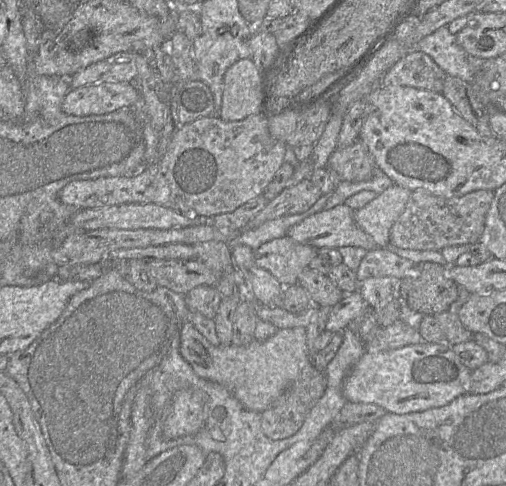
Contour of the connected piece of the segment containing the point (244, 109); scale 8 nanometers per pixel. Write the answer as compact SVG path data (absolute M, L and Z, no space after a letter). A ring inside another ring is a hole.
M247 58L231 65L224 75L220 118L241 121L265 109L265 79Z

